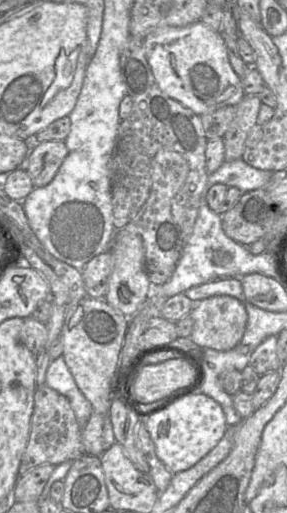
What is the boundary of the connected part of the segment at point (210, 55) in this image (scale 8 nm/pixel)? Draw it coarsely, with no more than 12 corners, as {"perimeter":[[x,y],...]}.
{"perimeter":[[221,30],[143,42],[159,88],[196,114],[245,97]]}

